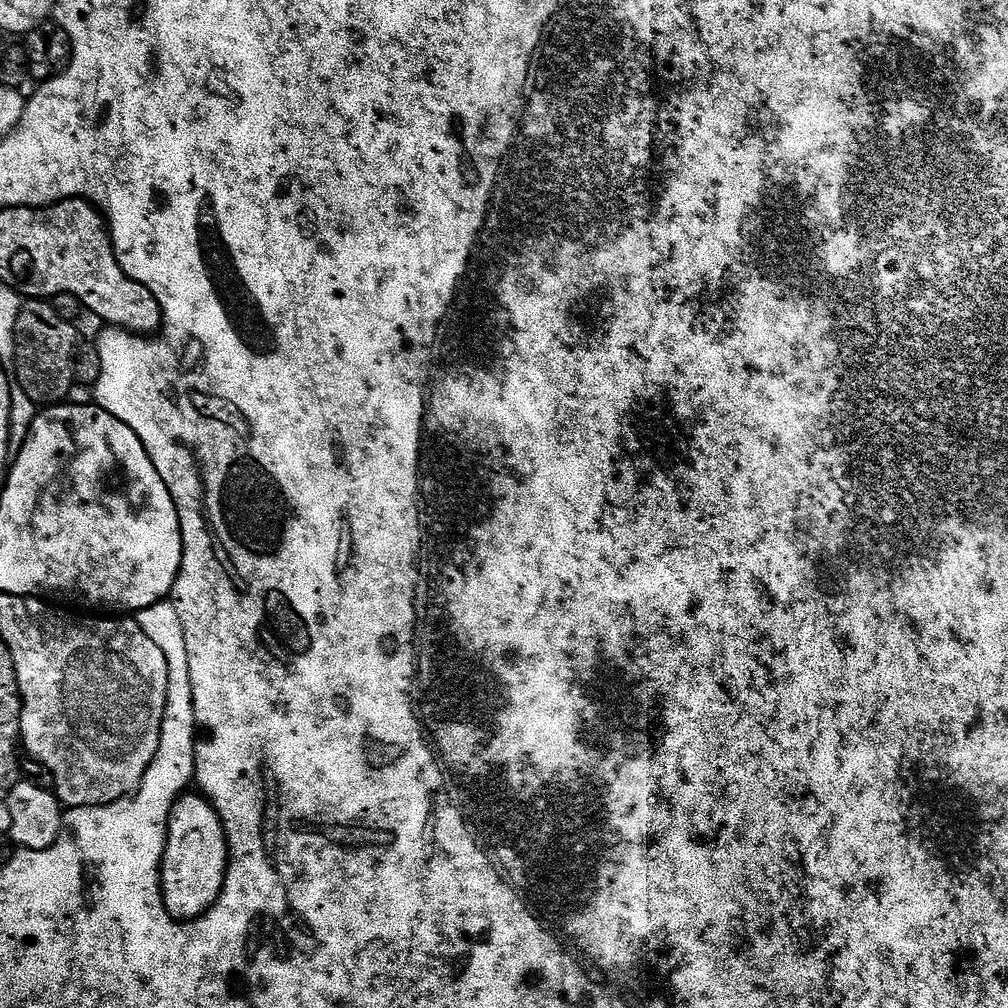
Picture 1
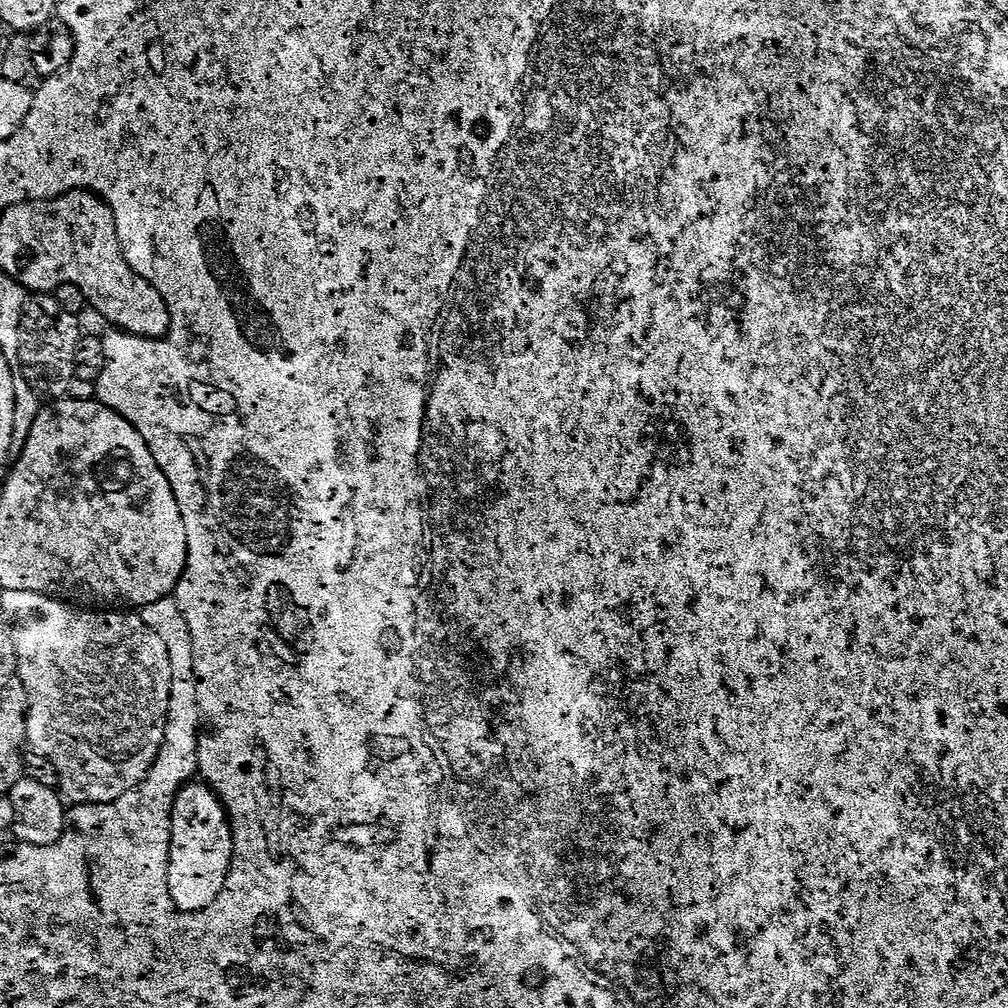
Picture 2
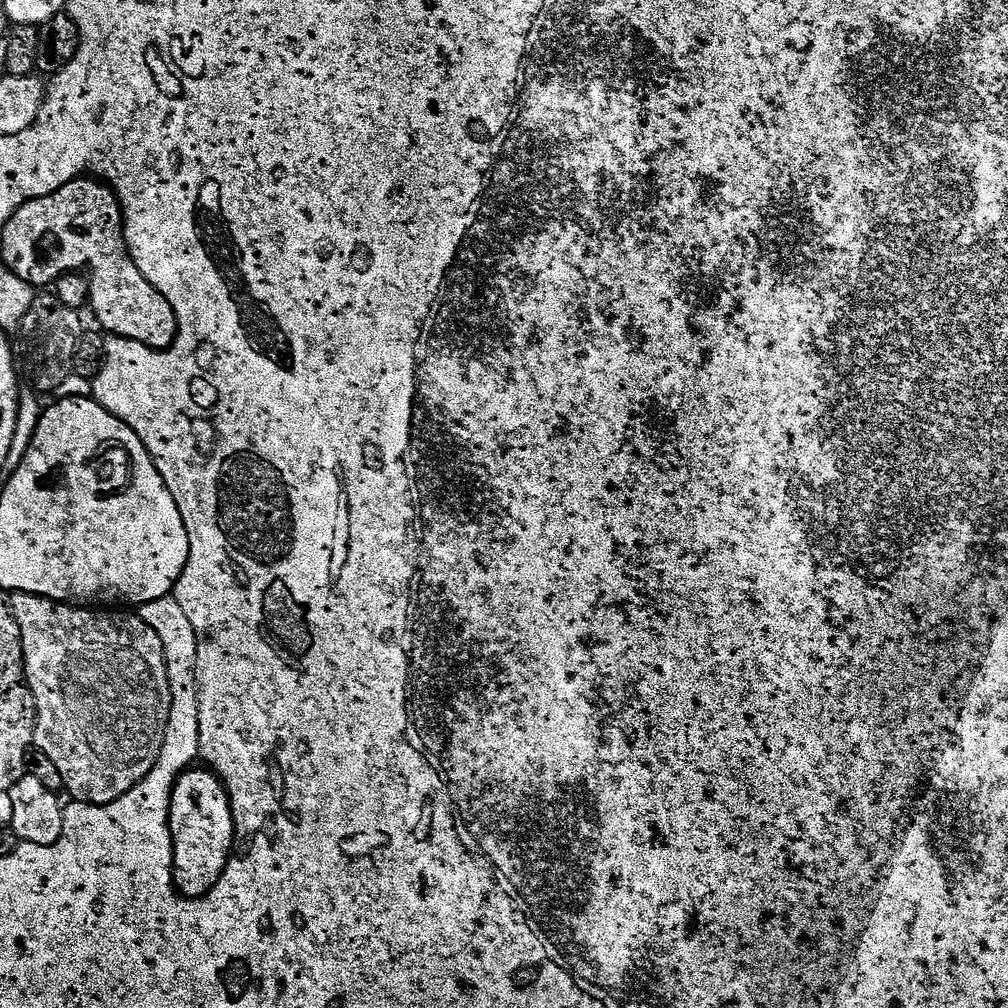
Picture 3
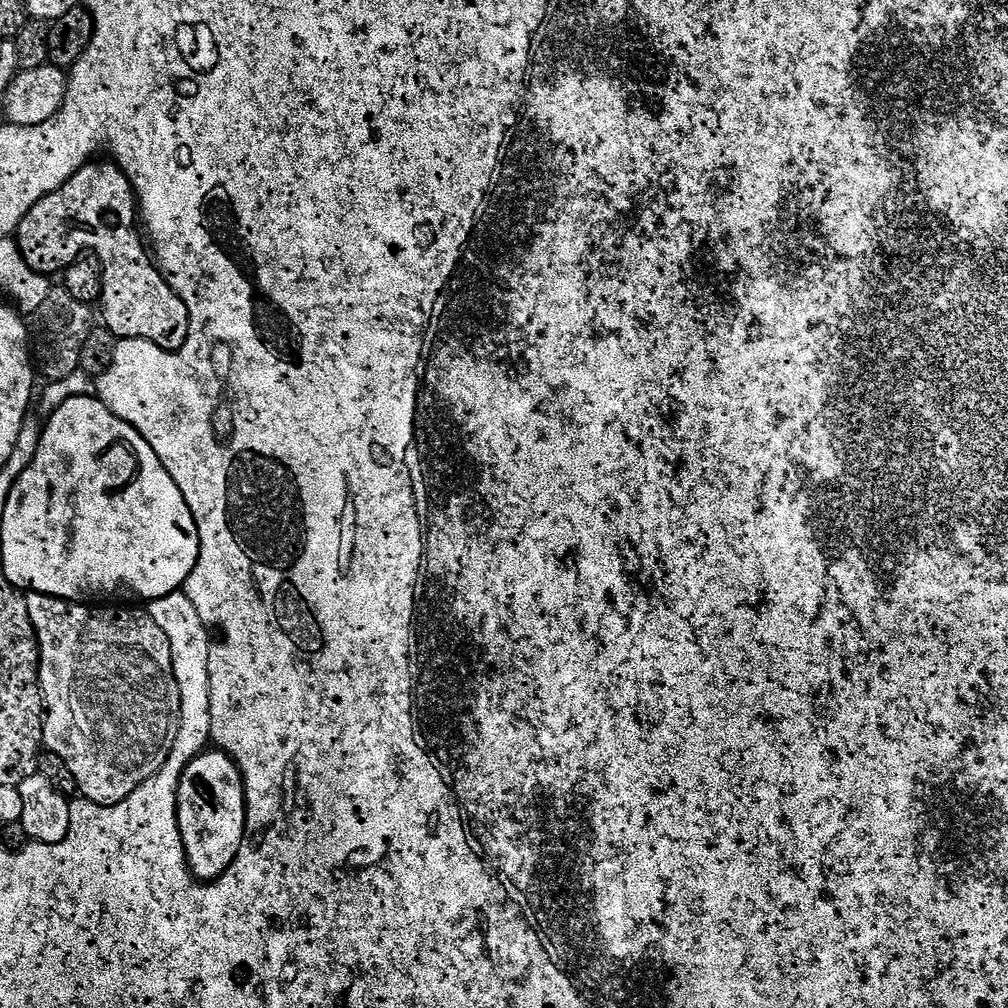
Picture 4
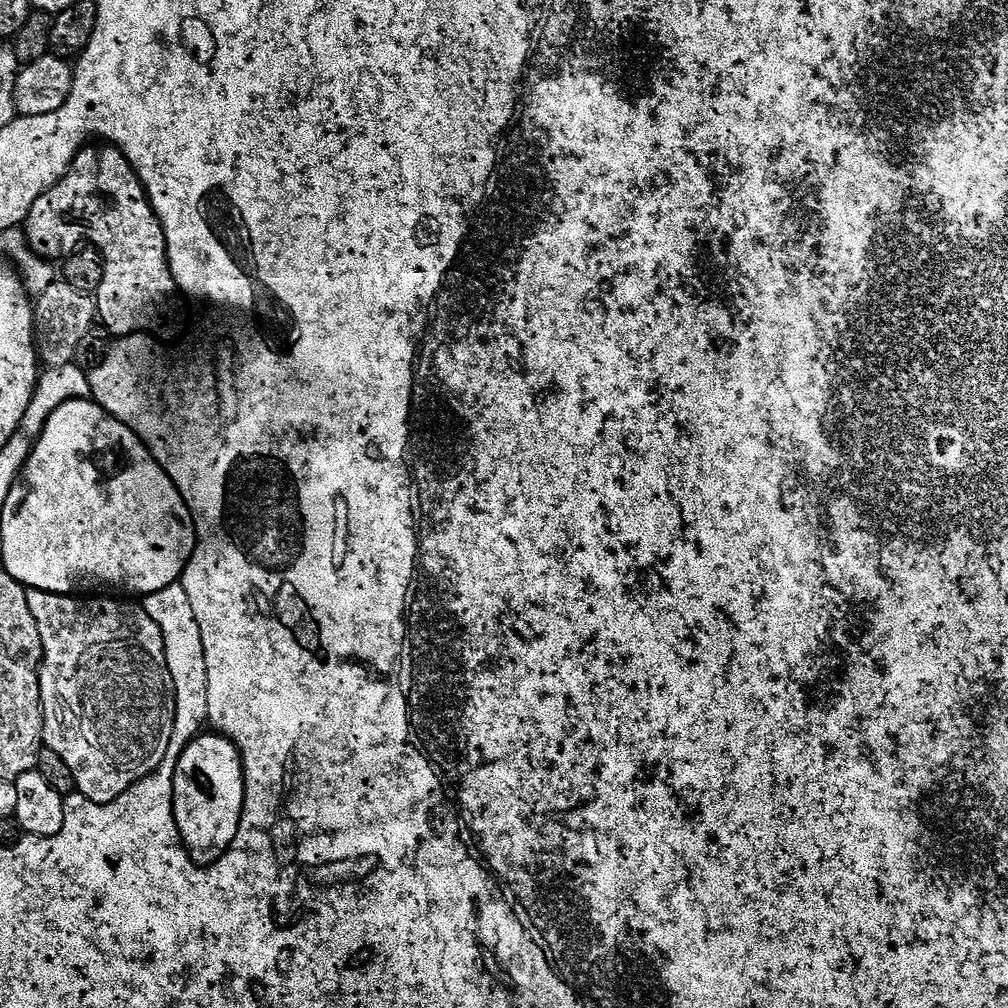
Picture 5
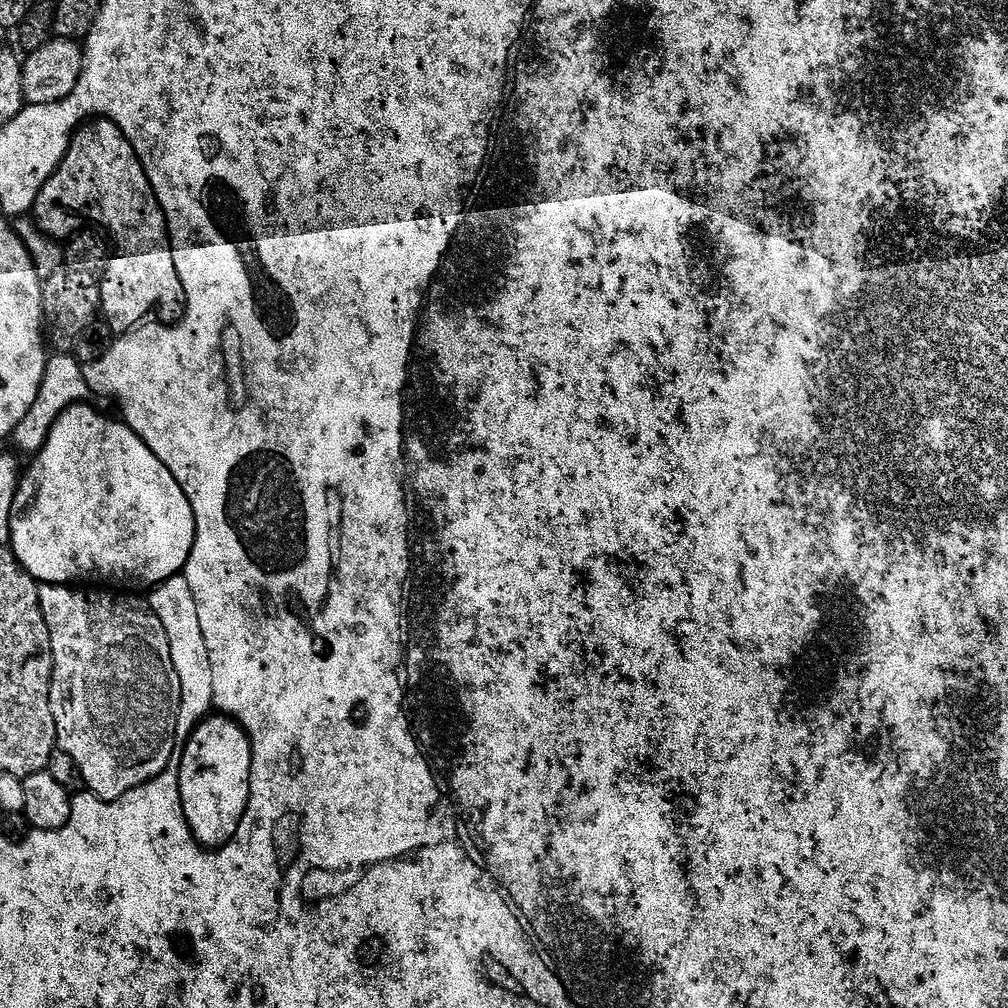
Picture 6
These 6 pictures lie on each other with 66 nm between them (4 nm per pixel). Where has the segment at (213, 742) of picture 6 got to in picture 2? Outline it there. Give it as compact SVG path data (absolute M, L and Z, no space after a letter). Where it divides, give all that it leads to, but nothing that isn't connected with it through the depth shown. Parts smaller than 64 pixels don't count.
M188 782L183 785L180 791L175 795L172 811L170 813L170 827L168 830L169 838L169 868L171 876L190 876L188 884L204 884L200 882L202 878L192 878L192 876L202 876L202 868L210 870L210 864L204 864L204 858L208 860L208 856L212 854L212 862L216 862L216 872L214 872L214 880L216 874L222 874L224 865L231 863L232 860L232 830L228 827L228 817L224 810L224 805L216 799L215 792L203 782Z

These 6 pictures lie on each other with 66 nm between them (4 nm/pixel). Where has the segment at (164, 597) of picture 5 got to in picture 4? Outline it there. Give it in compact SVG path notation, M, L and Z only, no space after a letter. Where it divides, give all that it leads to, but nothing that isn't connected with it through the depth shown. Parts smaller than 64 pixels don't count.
M184 591L171 592L166 595L166 600L158 598L158 601L160 604L156 604L156 608L146 604L144 610L158 623L167 640L172 640L170 654L172 673L177 686L177 711L165 753L164 767L146 782L140 783L127 797L132 800L132 820L140 820L140 852L156 852L156 860L168 860L168 864L172 864L172 860L176 860L176 852L180 852L180 864L188 864L181 832L177 826L175 788L180 784L180 774L185 766L207 747L210 740L207 689L209 637Z

